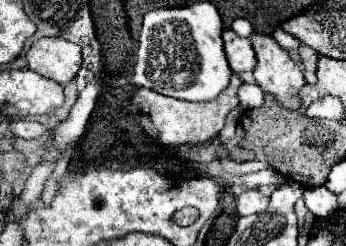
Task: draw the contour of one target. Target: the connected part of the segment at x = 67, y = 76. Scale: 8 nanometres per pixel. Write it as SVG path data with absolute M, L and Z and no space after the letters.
M43 37L27 51L29 69L57 83L71 81L81 69L81 47L61 37Z

